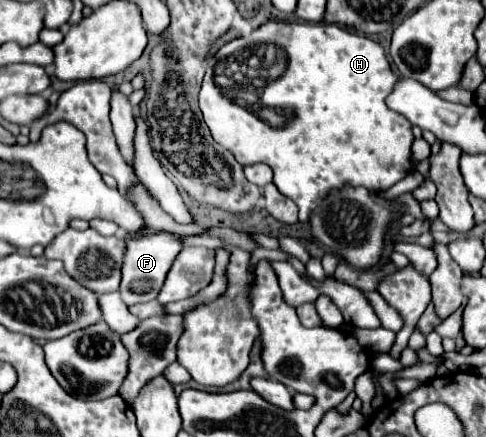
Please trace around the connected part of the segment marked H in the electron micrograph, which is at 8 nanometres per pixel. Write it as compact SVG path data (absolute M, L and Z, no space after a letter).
M321 22L321 24L293 24L293 34L249 34L249 36L235 38L235 40L227 42L225 46L219 48L217 54L209 56L207 72L203 78L201 92L199 92L199 108L203 112L205 124L211 130L213 140L217 144L221 144L223 148L227 148L241 166L251 166L251 164L259 164L259 162L267 164L275 172L277 190L297 204L299 220L309 222L313 208L317 204L321 204L333 188L341 190L343 186L363 186L369 192L383 192L383 190L389 190L399 180L403 180L411 170L419 170L421 174L427 174L427 166L429 166L427 160L419 162L417 166L411 162L411 144L413 144L411 124L407 122L407 118L403 118L401 114L395 114L385 104L385 98L387 98L387 94L391 94L395 82L397 82L397 74L391 70L383 48L377 42L373 42L371 38L353 34L349 30L343 30L339 26L331 26L325 22Z

